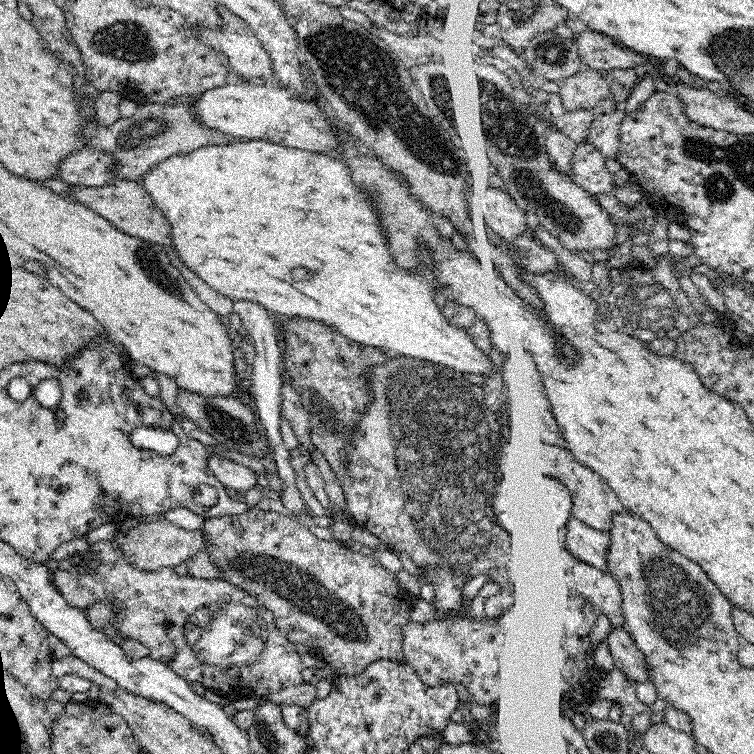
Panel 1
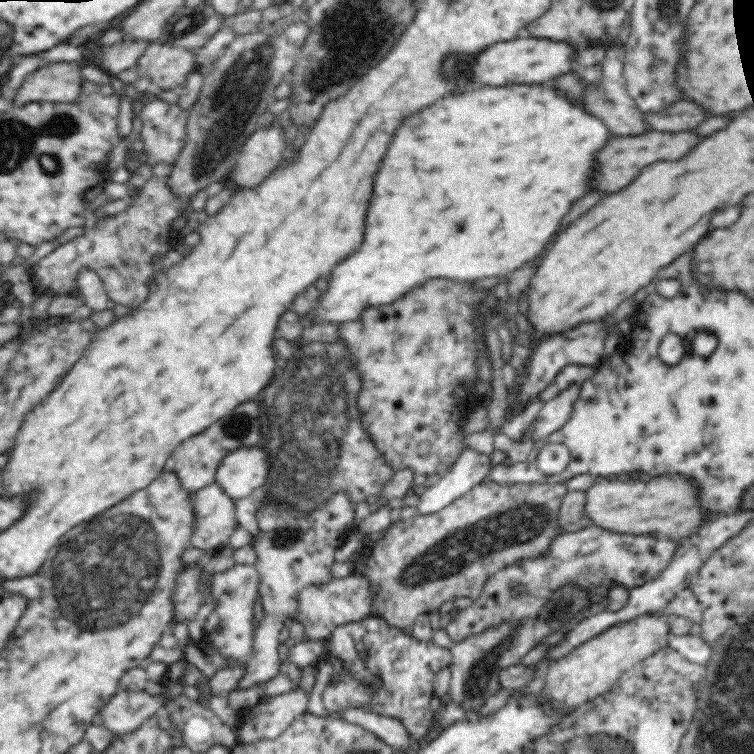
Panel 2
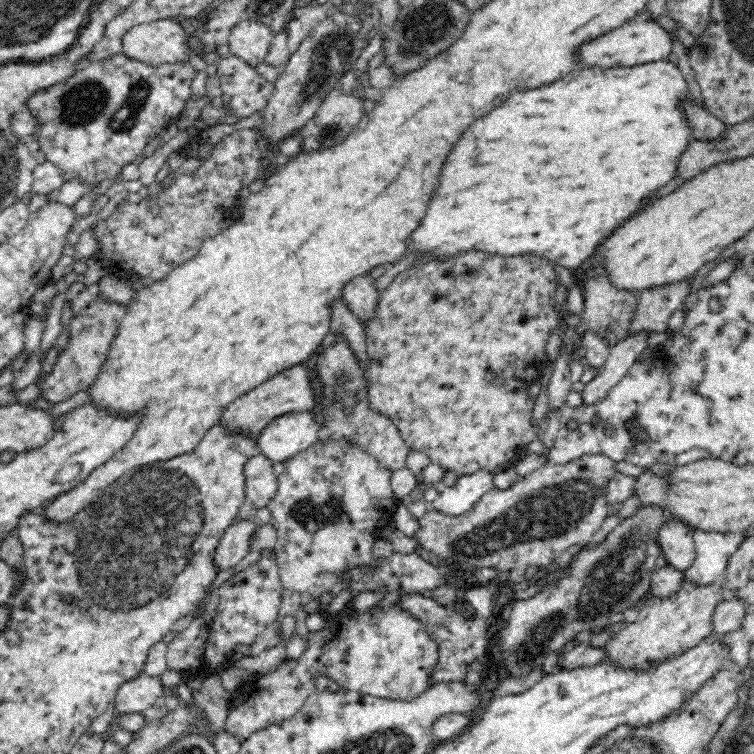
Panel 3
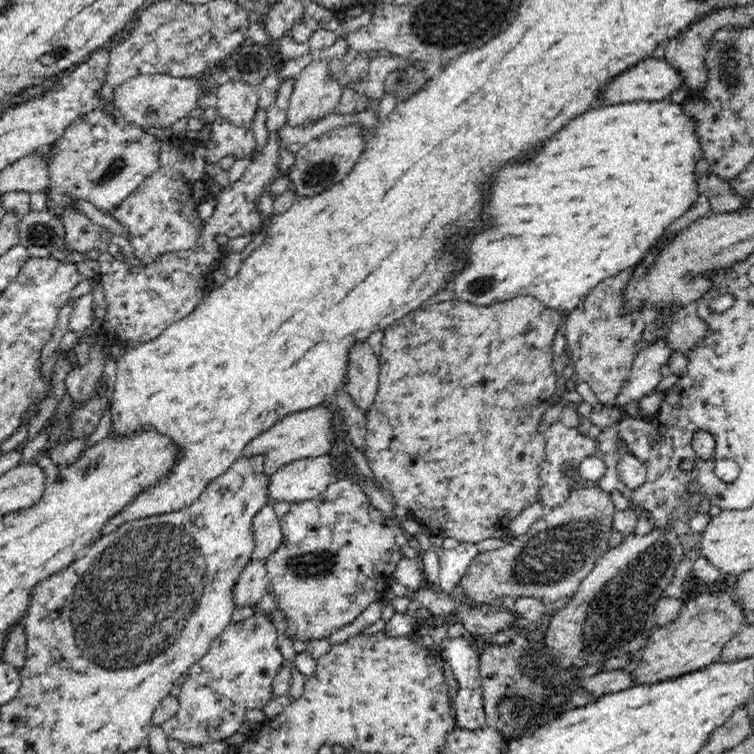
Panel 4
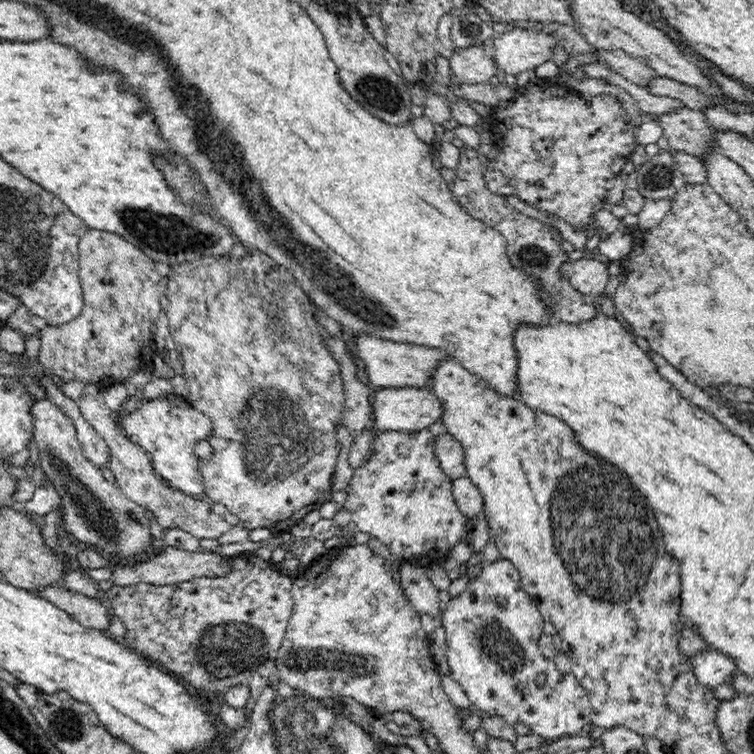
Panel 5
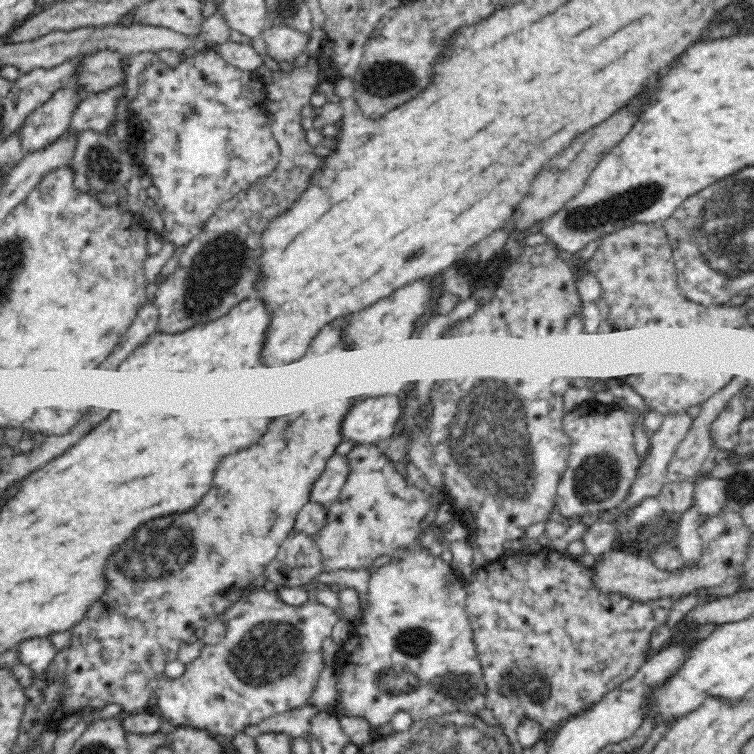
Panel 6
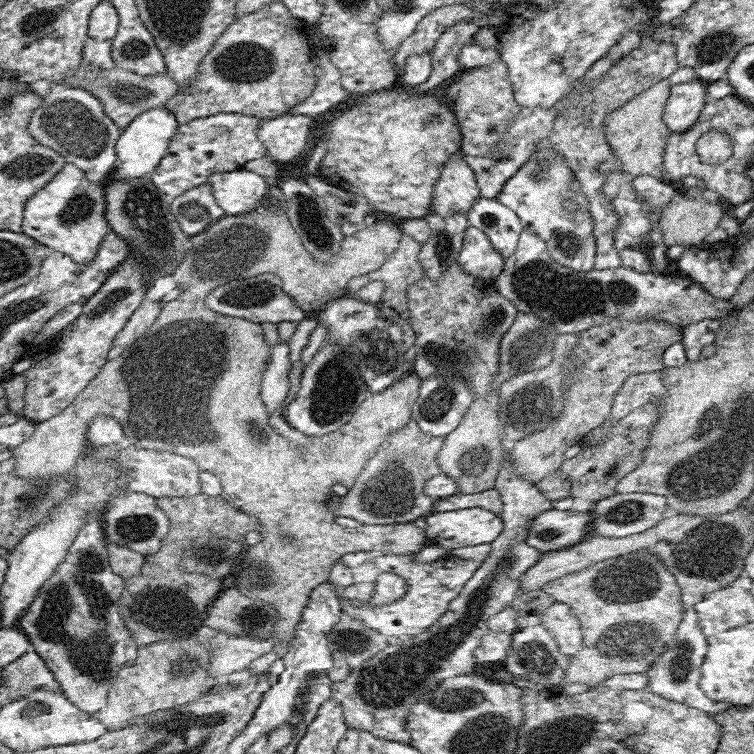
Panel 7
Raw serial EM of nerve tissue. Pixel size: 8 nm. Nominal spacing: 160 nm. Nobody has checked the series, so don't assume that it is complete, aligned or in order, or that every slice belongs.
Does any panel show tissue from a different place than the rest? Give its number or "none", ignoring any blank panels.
7

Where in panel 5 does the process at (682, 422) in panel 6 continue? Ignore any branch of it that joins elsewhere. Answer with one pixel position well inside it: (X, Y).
(129, 464)

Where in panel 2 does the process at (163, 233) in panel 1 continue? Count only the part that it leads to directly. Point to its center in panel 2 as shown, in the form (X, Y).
(623, 159)

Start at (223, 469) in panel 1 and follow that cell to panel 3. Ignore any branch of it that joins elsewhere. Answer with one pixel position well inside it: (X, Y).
(623, 356)

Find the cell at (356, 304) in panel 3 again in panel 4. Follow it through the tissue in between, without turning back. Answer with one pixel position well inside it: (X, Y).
(362, 383)

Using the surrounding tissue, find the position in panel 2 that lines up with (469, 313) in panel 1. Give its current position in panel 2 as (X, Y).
(286, 280)

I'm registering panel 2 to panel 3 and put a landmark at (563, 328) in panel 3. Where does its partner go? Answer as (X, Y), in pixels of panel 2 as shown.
(525, 347)

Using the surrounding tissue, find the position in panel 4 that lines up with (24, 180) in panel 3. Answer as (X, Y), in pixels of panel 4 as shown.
(9, 242)

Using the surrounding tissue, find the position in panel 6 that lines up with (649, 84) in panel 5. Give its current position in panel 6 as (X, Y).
(101, 39)

